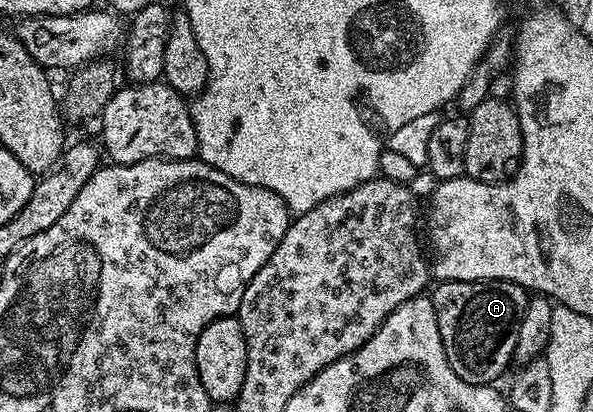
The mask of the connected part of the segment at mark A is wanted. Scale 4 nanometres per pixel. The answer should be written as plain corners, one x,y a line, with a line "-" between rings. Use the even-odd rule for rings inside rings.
449,279
440,281
435,284
430,291
430,298
434,305
434,313
438,317
438,333
442,333
442,345
446,349
446,361
450,361
450,369
454,369
454,373
458,373
458,377
462,377
462,381
470,381
471,383
487,383
495,384
496,378
503,373
514,359
514,345
518,341
518,325
522,325
522,313
526,313
526,305
530,298
529,292
523,287
519,287
517,283
510,281
502,281
501,279
479,279
478,281
458,281
457,279

